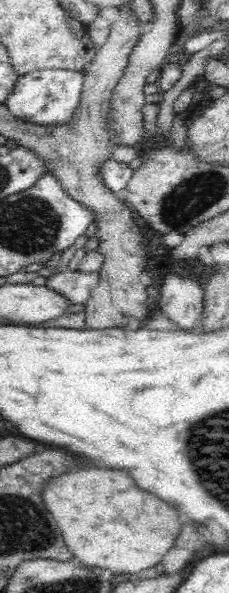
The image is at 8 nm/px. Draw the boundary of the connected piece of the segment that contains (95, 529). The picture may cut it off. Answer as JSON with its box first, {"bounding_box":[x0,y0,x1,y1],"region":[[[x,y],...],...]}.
{"bounding_box":[41,467,181,574],"region":[[[88,467],[76,469],[68,475],[58,475],[58,479],[49,479],[46,483],[46,491],[41,493],[42,501],[46,499],[46,510],[54,515],[66,547],[76,562],[102,567],[102,571],[110,569],[114,574],[134,574],[156,565],[164,553],[173,547],[172,543],[177,541],[181,534],[181,529],[178,529],[181,528],[181,521],[178,521],[174,508],[156,495],[142,490],[128,475],[124,471]]]}

